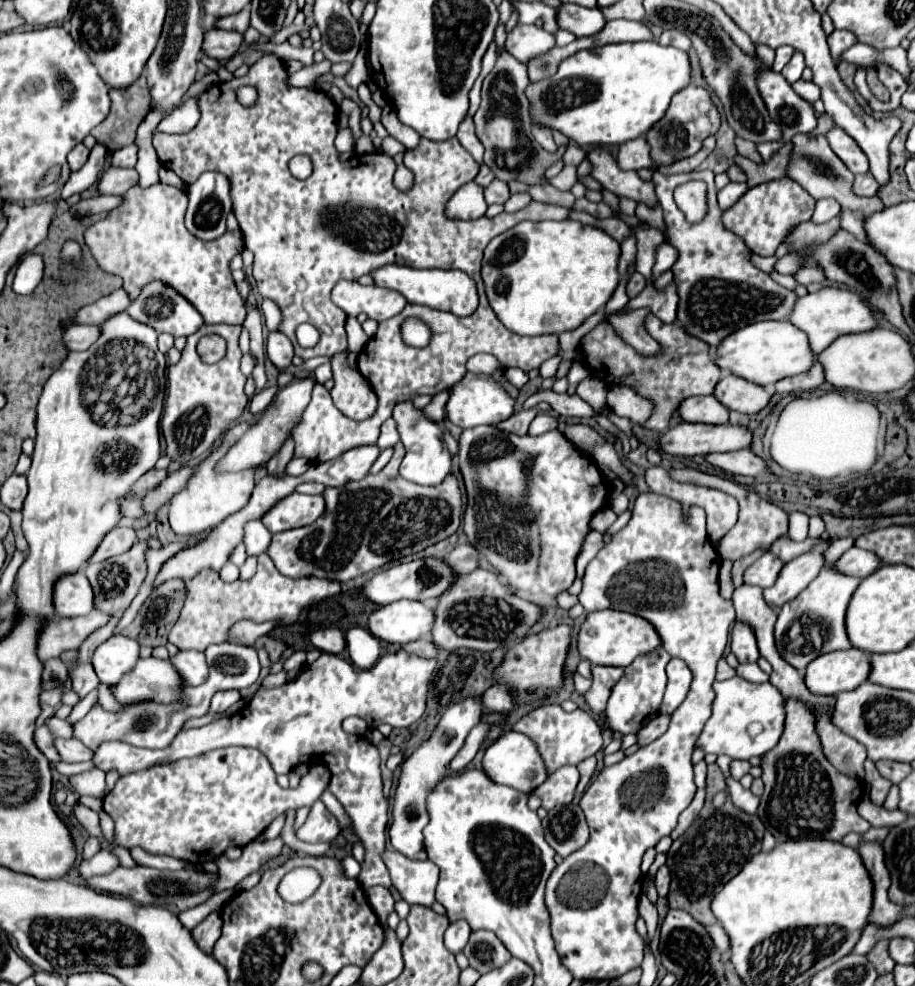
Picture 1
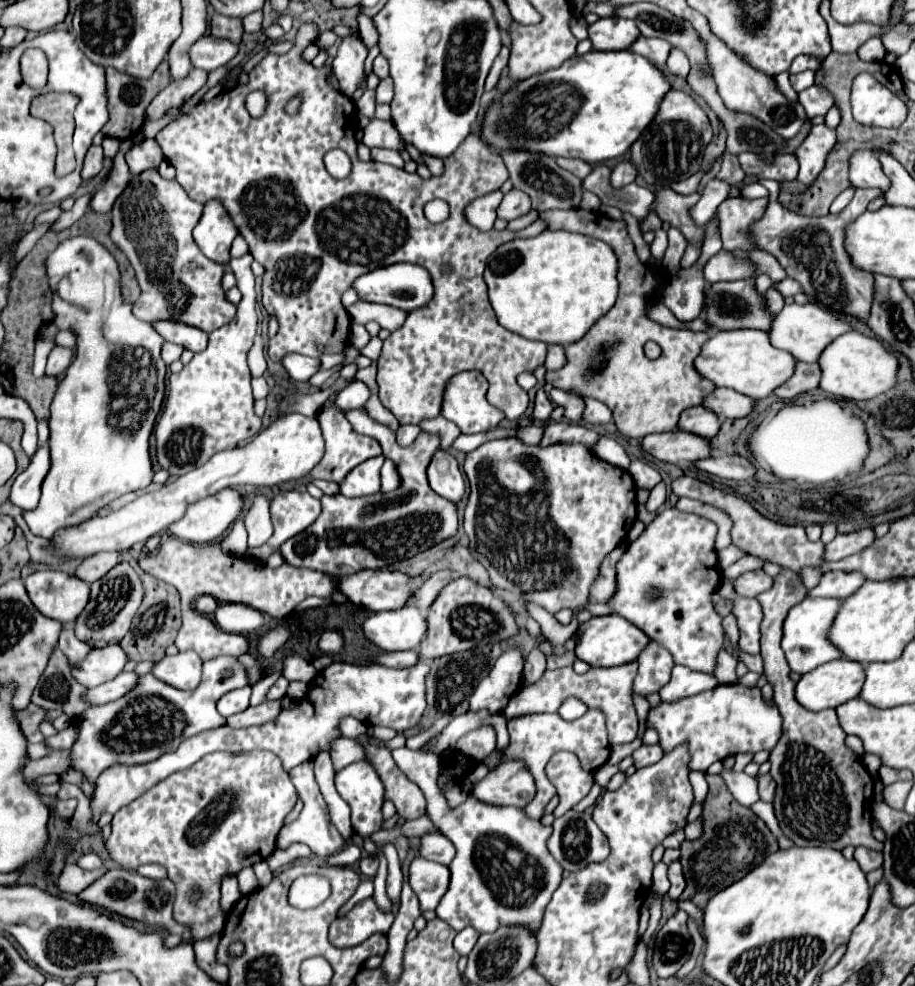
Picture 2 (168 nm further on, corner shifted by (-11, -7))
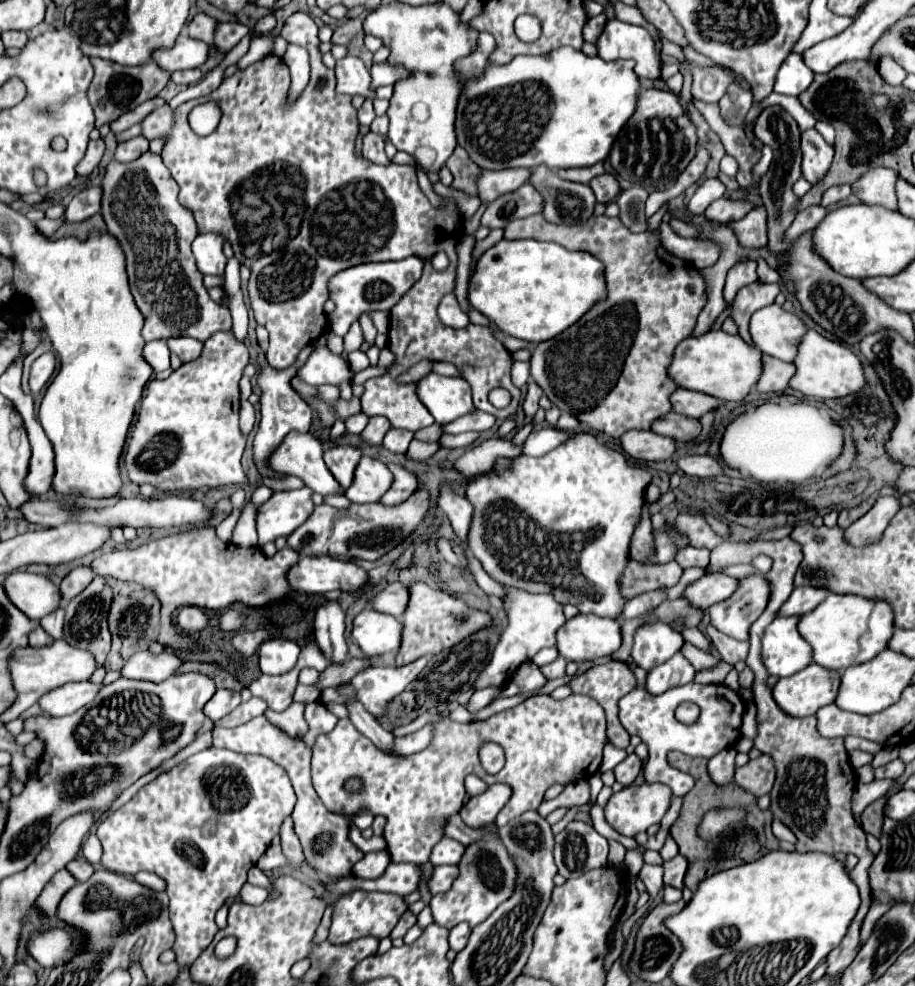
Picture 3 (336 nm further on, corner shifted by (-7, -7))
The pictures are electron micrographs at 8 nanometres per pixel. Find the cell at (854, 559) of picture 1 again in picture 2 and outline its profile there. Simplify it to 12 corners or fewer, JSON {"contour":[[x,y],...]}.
{"contour":[[828,571],[808,597],[850,597],[868,579]]}

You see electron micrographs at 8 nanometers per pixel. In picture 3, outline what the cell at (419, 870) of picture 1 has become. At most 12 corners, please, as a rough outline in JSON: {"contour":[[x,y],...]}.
{"contour":[[456,865],[434,867],[428,881],[432,895],[450,889],[460,875]]}

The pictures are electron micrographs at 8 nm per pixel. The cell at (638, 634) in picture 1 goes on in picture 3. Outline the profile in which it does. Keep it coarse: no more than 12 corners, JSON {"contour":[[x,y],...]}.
{"contour":[[578,613],[556,631],[576,663],[612,655],[620,623]]}

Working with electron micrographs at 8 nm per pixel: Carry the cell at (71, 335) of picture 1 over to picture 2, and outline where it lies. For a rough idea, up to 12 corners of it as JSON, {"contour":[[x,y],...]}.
{"contour":[[54,347],[46,373],[58,377],[68,369],[76,349]]}

